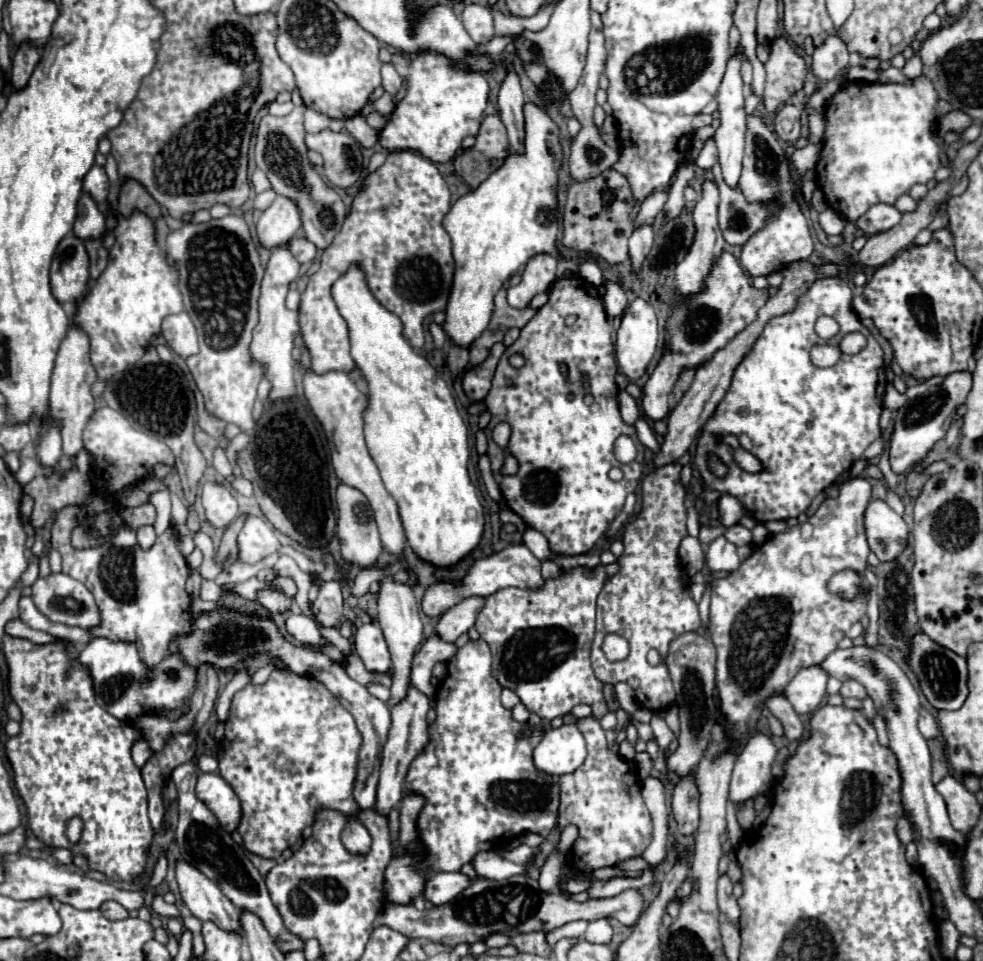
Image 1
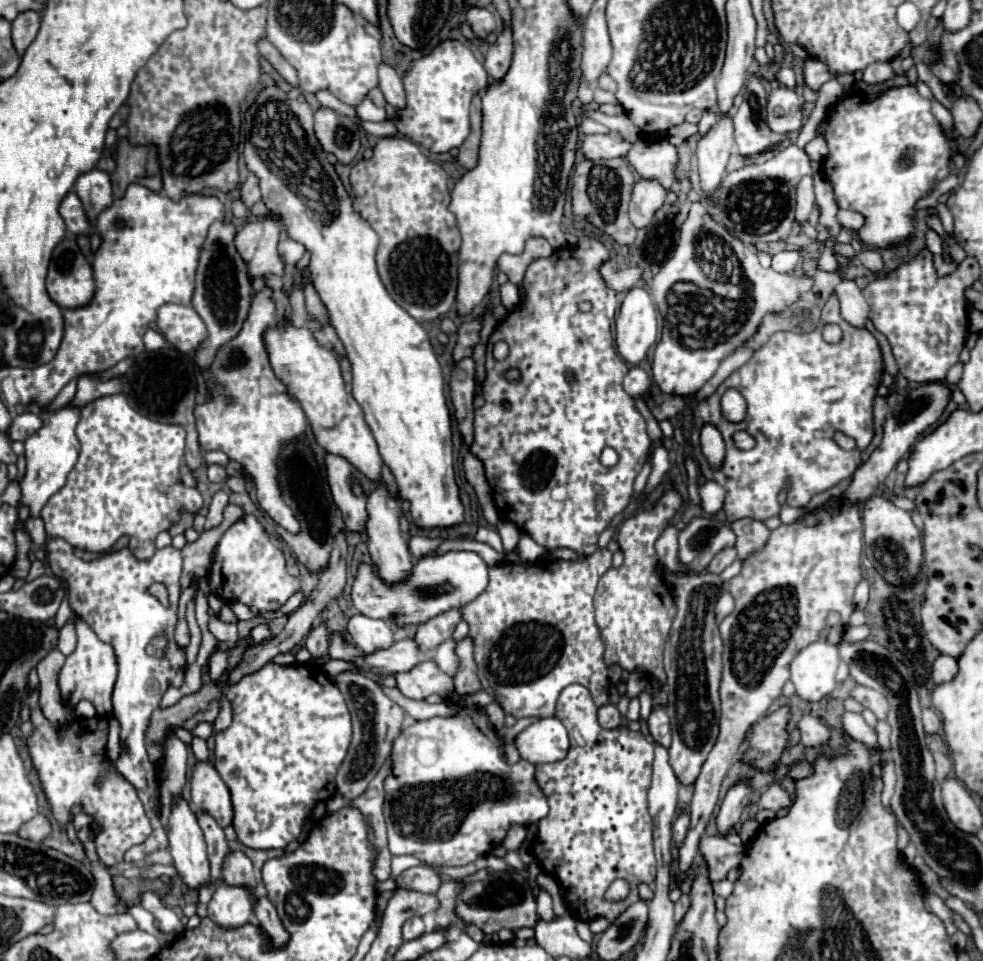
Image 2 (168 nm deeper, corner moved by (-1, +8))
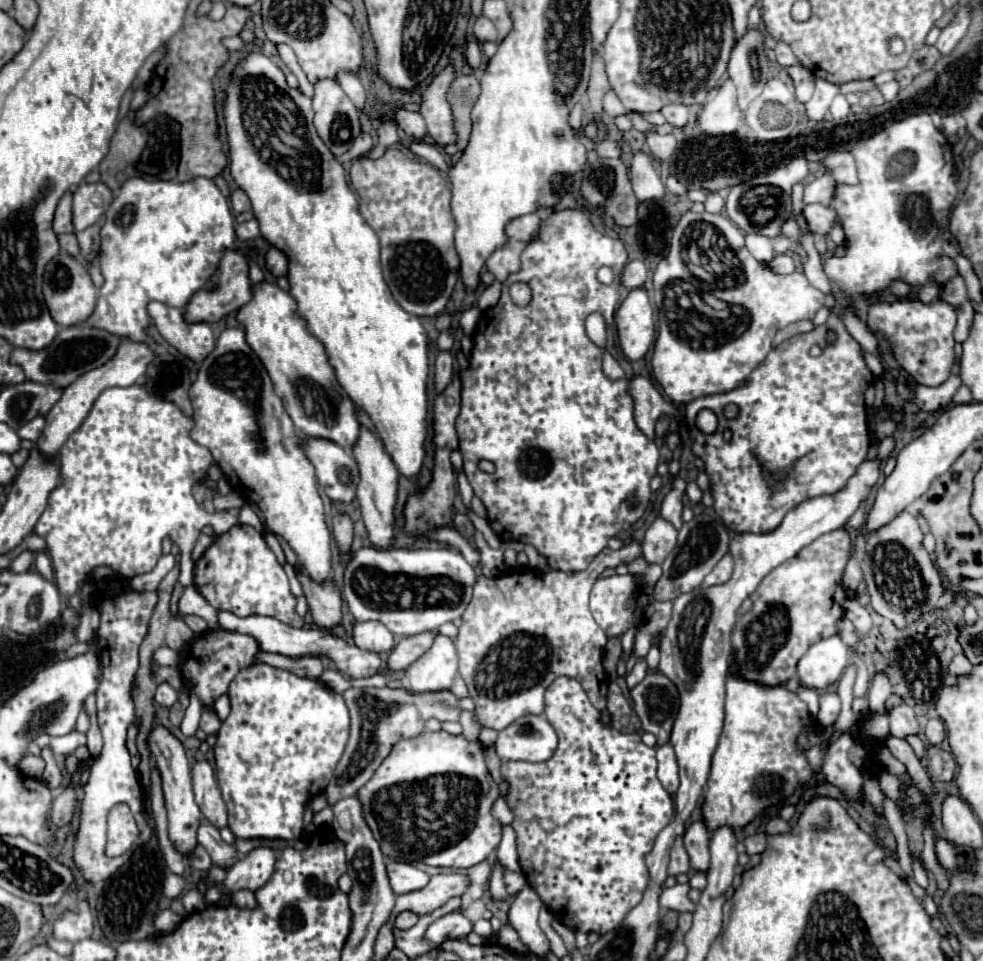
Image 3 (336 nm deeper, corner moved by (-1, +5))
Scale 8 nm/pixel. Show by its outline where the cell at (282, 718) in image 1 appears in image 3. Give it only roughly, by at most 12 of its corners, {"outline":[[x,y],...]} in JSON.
{"outline":[[255,663],[215,743],[229,829],[299,839],[343,697]]}

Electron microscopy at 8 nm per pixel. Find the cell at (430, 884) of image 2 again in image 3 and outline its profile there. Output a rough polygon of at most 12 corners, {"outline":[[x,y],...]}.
{"outline":[[387,861],[395,895],[417,891],[429,883],[425,871],[411,863]]}

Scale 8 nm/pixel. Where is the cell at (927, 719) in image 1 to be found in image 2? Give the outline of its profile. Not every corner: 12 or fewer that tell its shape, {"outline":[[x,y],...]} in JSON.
{"outline":[[923,708],[927,734],[941,730],[941,718],[933,708]]}

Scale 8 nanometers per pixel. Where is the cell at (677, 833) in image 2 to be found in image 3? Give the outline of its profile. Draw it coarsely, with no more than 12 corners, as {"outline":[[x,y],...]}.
{"outline":[[683,839],[671,847],[669,875],[689,873],[689,857]]}

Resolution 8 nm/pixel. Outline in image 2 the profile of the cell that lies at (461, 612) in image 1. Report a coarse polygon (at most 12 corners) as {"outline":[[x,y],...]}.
{"outline":[[451,608],[419,626],[415,642],[431,650],[449,640],[463,620]]}

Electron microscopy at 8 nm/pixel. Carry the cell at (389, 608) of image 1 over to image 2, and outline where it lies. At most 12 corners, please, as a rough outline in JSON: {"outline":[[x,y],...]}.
{"outline":[[383,482],[367,498],[367,548],[385,584],[409,580],[401,500]]}

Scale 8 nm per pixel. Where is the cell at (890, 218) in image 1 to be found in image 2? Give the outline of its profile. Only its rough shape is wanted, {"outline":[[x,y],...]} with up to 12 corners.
{"outline":[[839,210],[841,226],[859,230],[865,226],[865,216],[853,210]]}

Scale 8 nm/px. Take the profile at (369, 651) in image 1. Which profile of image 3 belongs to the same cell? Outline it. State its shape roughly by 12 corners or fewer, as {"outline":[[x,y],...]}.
{"outline":[[379,621],[357,623],[355,645],[383,653],[395,647],[393,633]]}

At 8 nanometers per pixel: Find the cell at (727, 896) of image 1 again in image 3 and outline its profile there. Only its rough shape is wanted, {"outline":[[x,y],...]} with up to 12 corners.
{"outline":[[703,821],[685,829],[683,843],[697,871],[709,869],[709,833]]}

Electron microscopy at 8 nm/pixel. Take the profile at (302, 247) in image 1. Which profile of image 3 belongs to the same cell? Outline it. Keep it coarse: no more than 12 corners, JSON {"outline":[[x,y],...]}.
{"outline":[[269,249],[265,267],[273,277],[287,275],[287,257]]}

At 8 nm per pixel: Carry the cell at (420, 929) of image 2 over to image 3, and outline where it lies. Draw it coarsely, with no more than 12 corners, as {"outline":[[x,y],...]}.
{"outline":[[403,911],[395,919],[397,929],[411,929],[417,923],[413,911]]}

